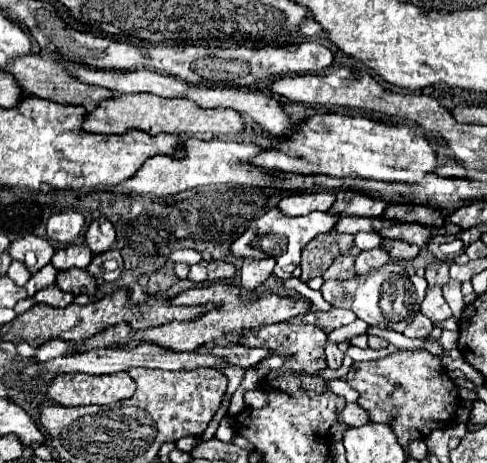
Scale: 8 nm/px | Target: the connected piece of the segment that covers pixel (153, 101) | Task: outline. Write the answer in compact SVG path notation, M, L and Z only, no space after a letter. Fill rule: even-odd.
M138 93L138 95L116 95L114 99L106 99L96 111L86 115L82 125L84 131L90 133L116 133L122 135L130 129L140 129L150 135L158 133L176 133L176 135L190 135L190 133L214 133L214 135L240 135L246 123L238 111L230 109L202 109L190 99L164 99L152 93Z

